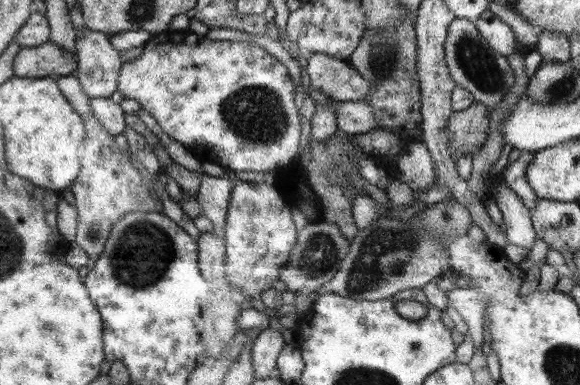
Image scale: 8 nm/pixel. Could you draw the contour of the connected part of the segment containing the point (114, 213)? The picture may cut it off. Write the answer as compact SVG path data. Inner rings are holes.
M74 75L60 77L57 80L62 94L69 99L74 110L85 119L86 139L81 150L81 173L67 194L77 209L77 233L74 242L86 251L94 261L104 253L105 242L111 236L115 224L130 212L162 212L160 200L152 198L147 179L136 170L122 150L116 146L114 136L98 122L99 118L91 109L91 99L86 94L80 80Z

